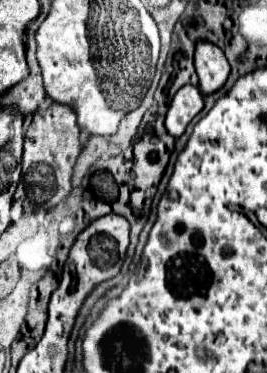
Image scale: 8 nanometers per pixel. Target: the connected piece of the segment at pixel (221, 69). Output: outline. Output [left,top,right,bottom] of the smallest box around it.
[195,40,231,94]

